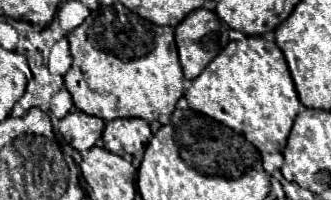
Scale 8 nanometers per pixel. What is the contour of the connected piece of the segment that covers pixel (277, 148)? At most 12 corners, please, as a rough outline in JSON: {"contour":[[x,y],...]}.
{"contour":[[230,42],[184,98],[284,164],[304,110],[282,50]]}

